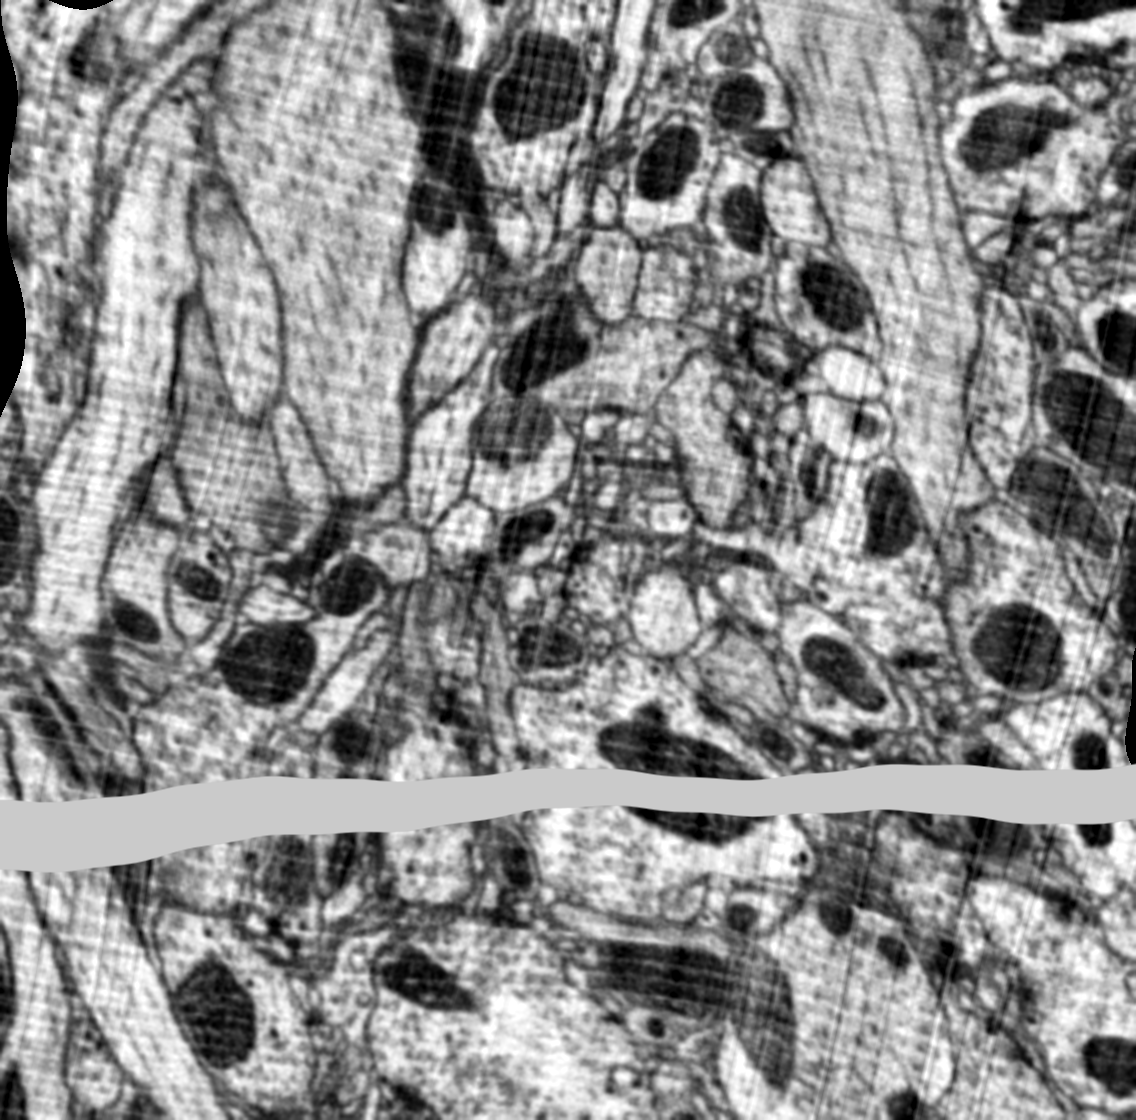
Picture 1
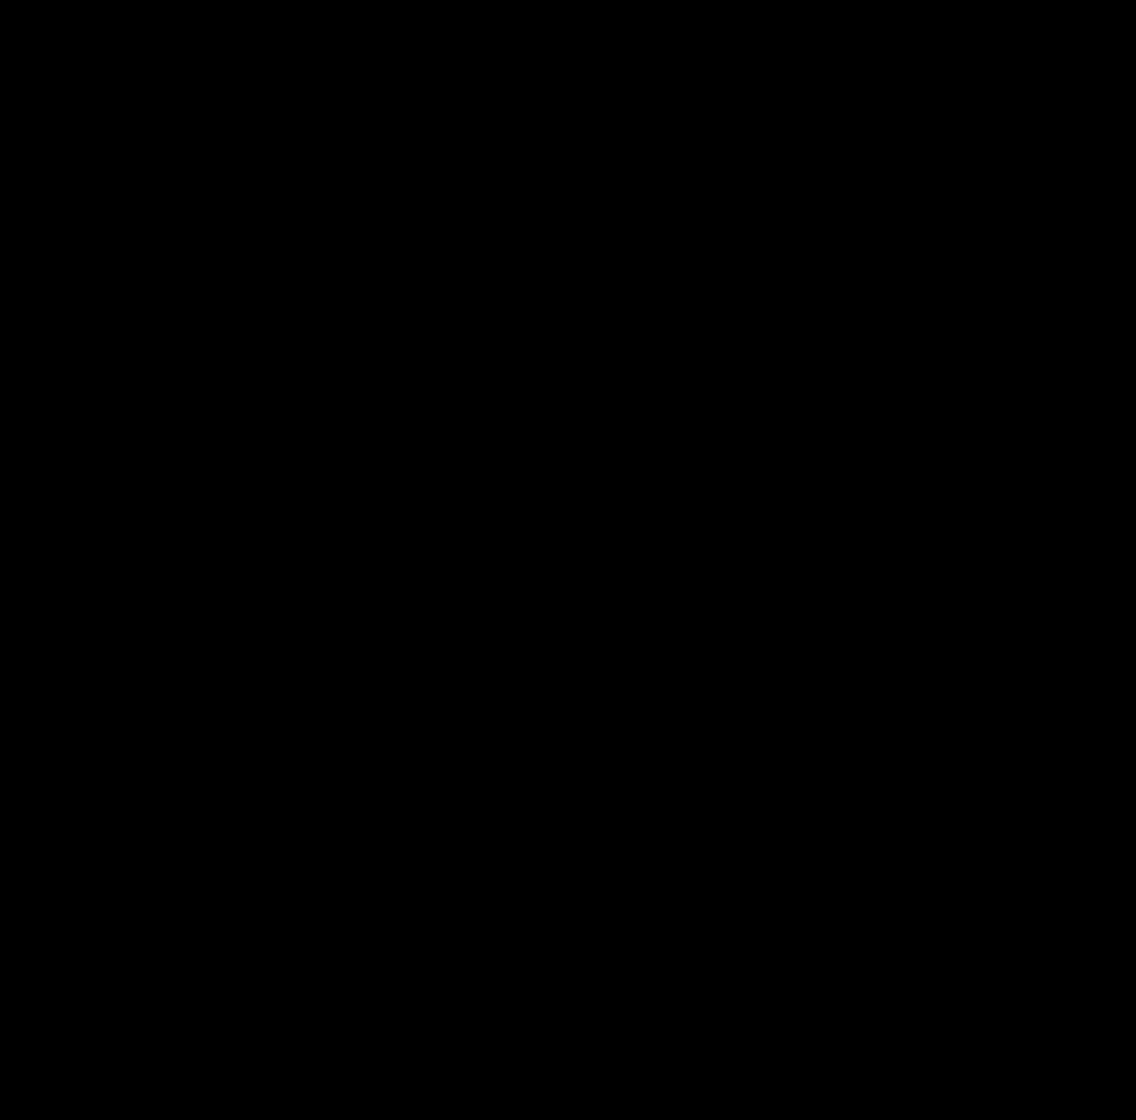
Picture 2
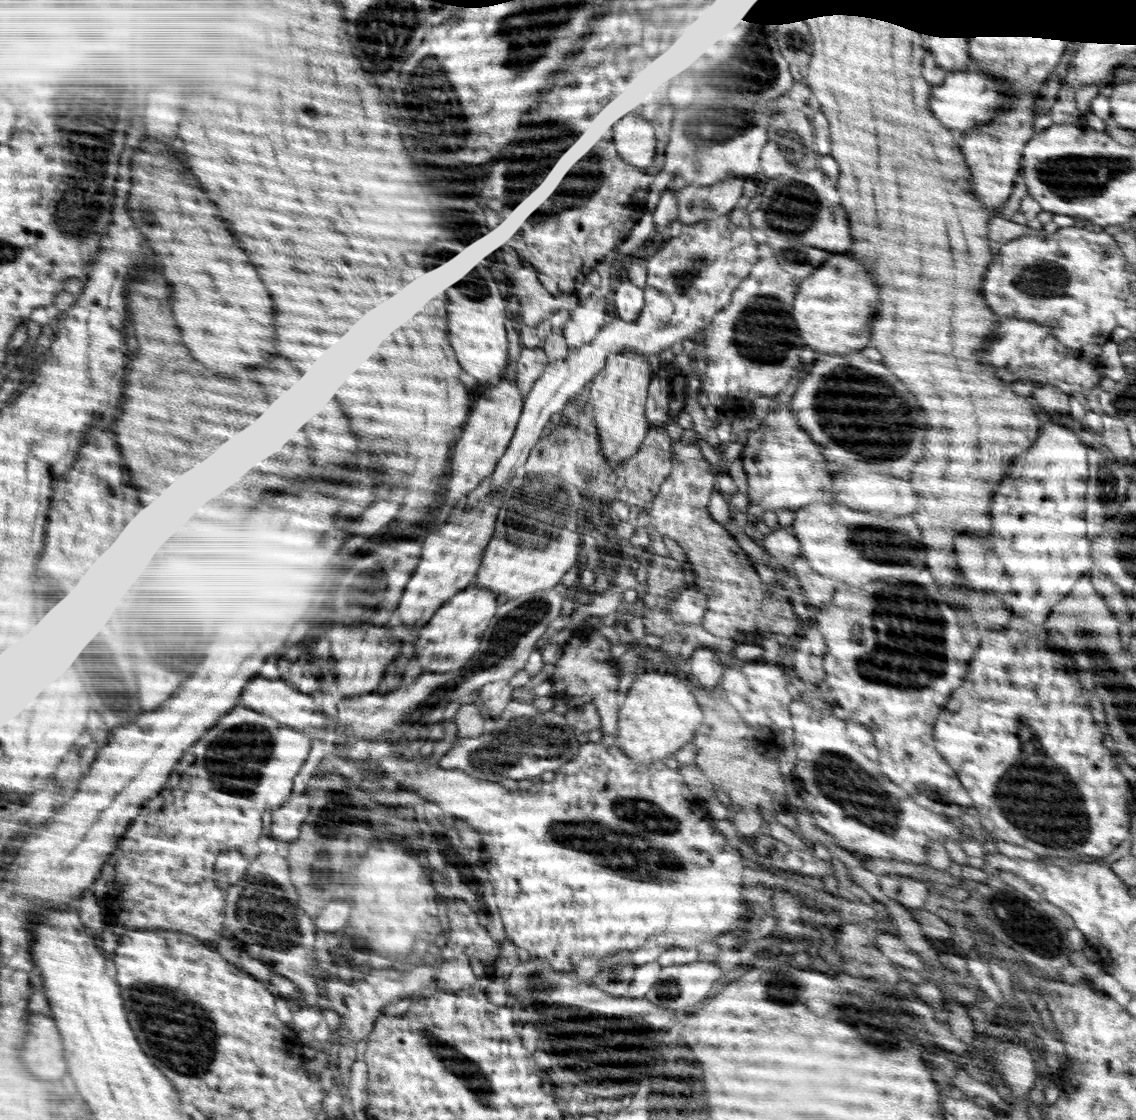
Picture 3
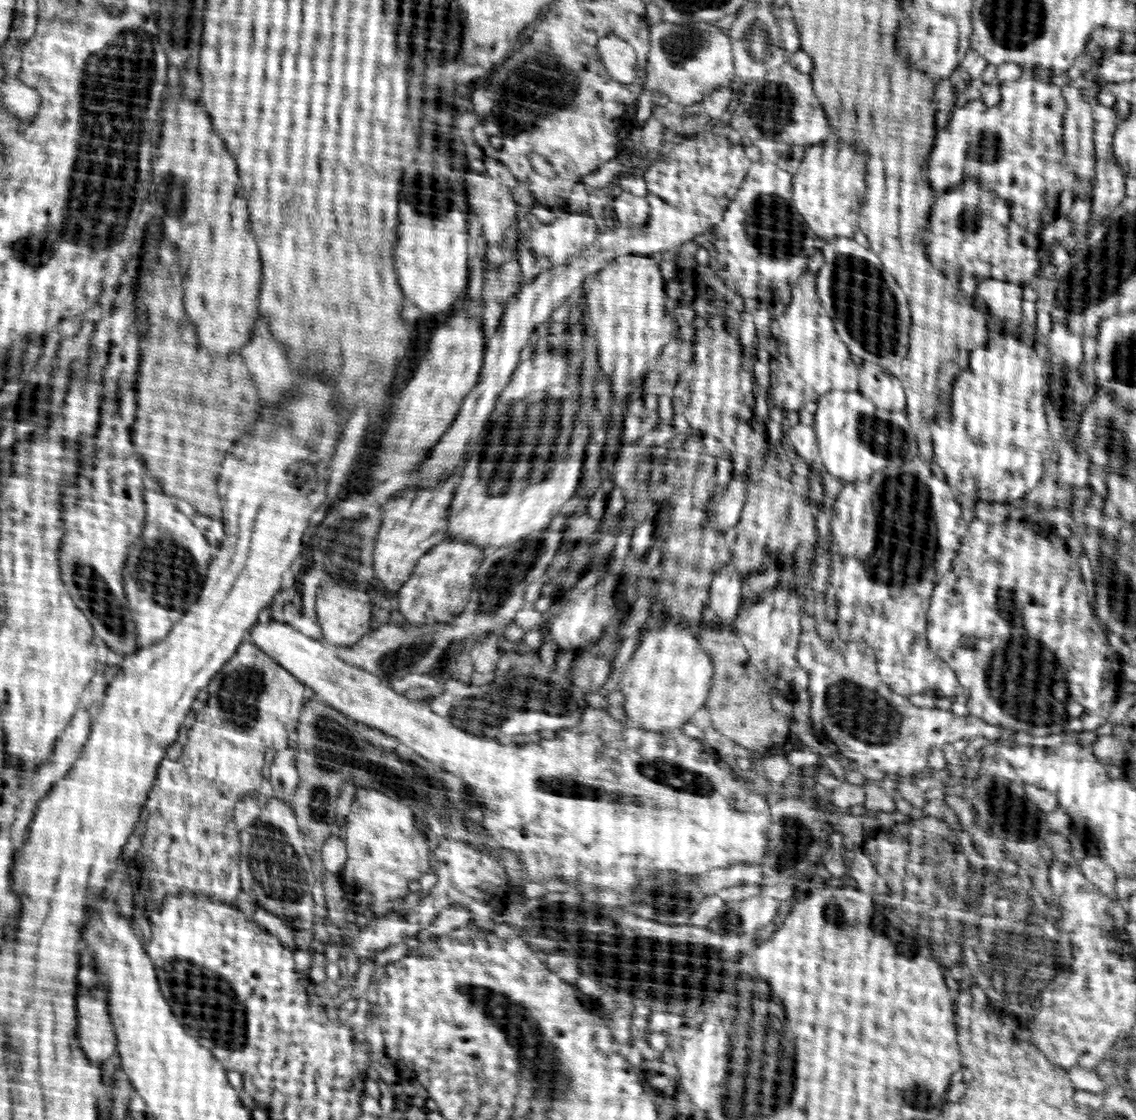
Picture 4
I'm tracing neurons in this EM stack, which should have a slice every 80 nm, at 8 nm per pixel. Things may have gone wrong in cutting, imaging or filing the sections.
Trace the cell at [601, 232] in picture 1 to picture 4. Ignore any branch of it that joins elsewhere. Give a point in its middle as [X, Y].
[628, 302]

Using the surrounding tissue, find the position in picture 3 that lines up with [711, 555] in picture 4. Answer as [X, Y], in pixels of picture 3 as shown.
[687, 631]

